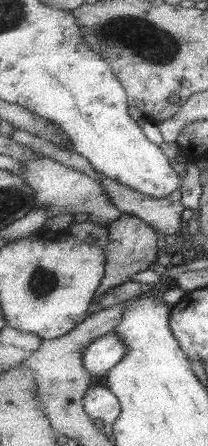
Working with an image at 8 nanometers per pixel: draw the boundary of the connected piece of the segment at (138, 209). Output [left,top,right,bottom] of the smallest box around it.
[99,173,187,236]

